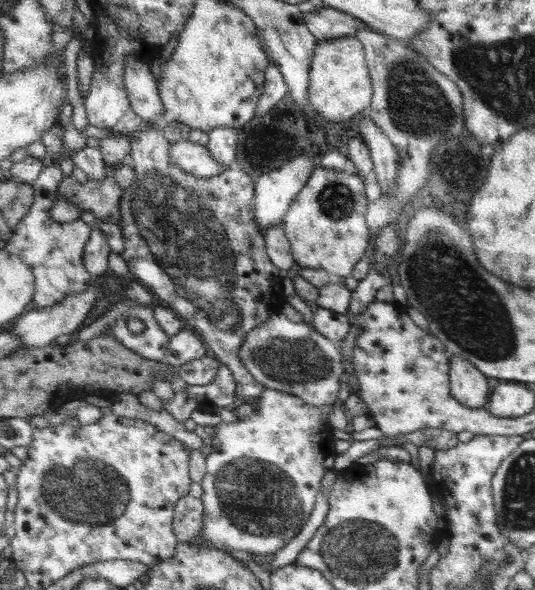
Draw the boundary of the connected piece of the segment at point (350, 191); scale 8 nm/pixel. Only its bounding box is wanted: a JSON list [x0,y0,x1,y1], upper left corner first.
[285,165,368,277]

